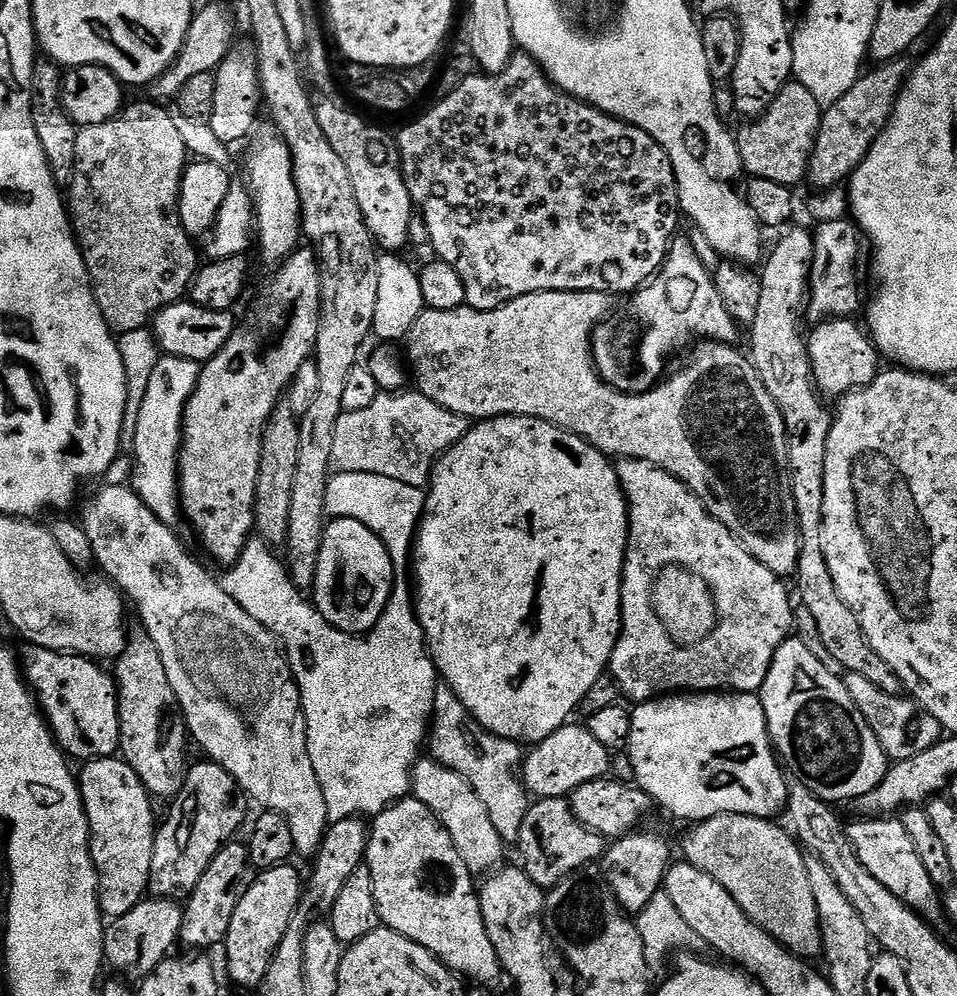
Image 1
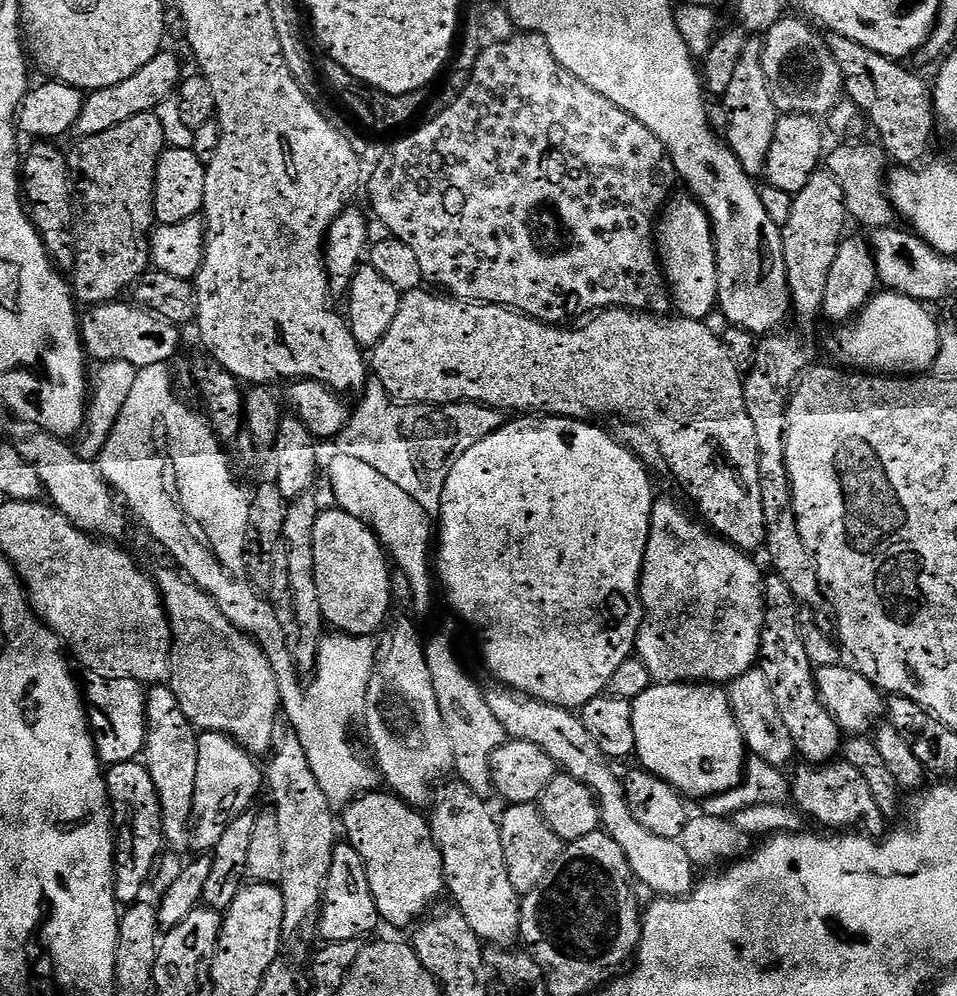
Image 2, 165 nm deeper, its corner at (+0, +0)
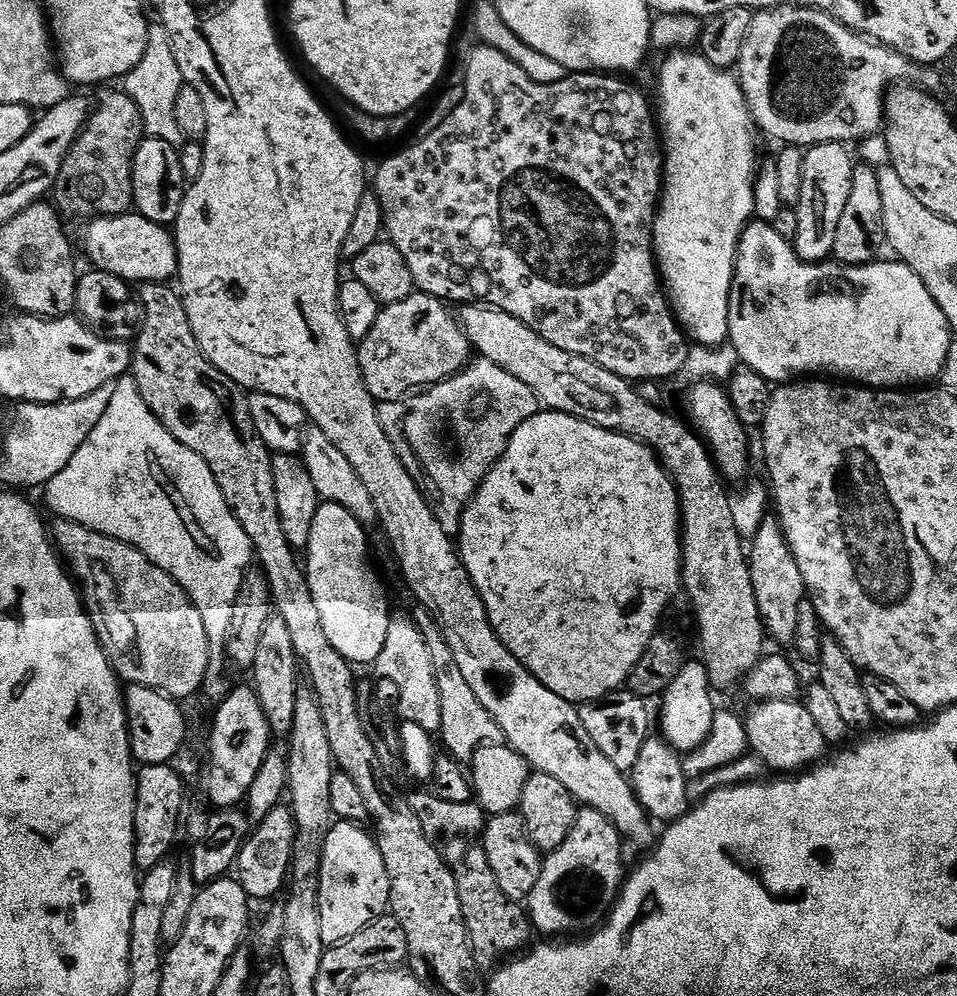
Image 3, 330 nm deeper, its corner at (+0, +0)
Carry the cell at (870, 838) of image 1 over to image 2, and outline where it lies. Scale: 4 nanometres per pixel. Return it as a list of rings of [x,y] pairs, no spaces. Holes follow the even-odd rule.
[[[833,762],[819,766],[800,766],[796,772],[796,777],[792,776],[791,799],[795,807],[800,810],[805,817],[817,820],[820,824],[825,824],[828,830],[856,830],[861,824],[865,833],[873,837],[880,838],[885,835],[886,818],[882,810],[878,810],[878,802],[874,802],[874,793],[871,792],[866,778],[854,770],[854,766],[843,762]]]

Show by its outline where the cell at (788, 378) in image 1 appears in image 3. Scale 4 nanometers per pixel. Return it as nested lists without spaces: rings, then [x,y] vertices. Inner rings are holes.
[[[843,143],[814,144],[804,152],[804,181],[800,203],[795,205],[798,214],[798,234],[794,241],[797,256],[806,264],[827,261],[834,250],[834,237],[838,235],[838,221],[850,198],[854,156]]]

